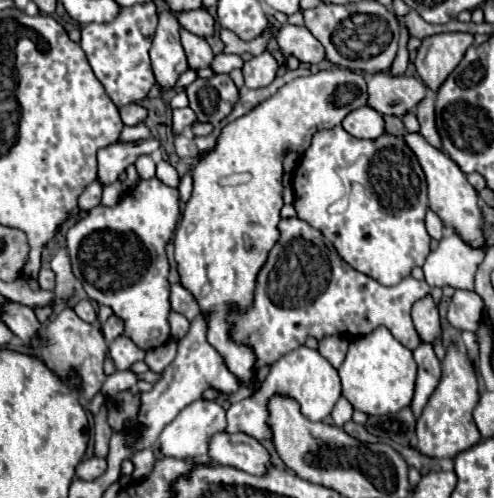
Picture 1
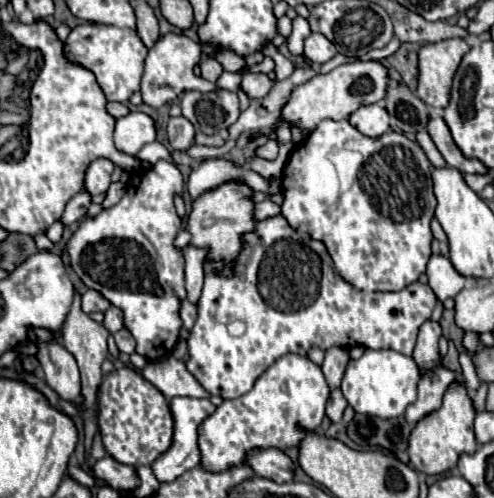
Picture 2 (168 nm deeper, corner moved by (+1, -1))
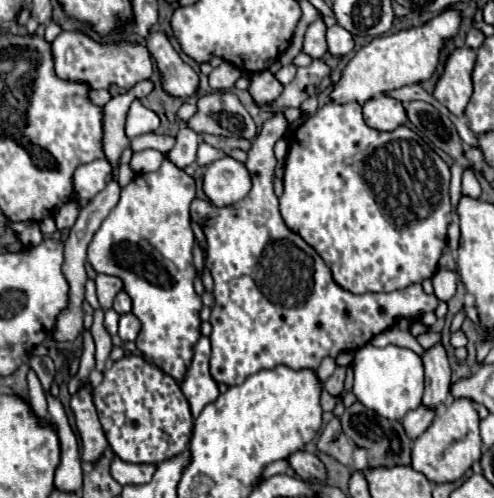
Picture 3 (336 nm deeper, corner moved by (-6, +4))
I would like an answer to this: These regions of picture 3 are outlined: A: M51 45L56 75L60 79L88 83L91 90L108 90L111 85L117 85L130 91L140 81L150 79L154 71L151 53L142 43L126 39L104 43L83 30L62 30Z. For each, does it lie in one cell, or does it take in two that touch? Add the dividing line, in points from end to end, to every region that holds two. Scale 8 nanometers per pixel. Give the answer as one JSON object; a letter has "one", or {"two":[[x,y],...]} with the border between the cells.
{"A":"one"}

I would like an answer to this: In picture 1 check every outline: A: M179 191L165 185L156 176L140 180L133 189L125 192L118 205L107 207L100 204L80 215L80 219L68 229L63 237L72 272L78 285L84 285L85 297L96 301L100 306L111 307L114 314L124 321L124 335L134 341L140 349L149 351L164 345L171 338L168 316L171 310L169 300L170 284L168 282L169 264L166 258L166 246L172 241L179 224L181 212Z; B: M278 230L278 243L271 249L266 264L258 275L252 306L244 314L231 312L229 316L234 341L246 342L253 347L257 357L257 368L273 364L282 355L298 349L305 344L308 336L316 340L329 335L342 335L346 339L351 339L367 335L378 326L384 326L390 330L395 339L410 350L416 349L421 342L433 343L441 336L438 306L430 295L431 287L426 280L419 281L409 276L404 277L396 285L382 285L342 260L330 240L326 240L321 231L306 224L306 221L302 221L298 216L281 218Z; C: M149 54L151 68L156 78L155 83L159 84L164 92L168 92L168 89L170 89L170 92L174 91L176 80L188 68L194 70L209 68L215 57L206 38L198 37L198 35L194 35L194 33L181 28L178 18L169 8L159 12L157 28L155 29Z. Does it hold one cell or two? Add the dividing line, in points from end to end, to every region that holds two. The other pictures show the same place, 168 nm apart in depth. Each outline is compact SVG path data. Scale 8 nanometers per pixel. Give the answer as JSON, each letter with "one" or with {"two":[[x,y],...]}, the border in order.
{"A":"one","B":{"two":[[430,293],[428,292],[418,298],[410,307],[413,327],[421,341]]},"C":{"two":[[181,28],[179,39],[188,67]]}}

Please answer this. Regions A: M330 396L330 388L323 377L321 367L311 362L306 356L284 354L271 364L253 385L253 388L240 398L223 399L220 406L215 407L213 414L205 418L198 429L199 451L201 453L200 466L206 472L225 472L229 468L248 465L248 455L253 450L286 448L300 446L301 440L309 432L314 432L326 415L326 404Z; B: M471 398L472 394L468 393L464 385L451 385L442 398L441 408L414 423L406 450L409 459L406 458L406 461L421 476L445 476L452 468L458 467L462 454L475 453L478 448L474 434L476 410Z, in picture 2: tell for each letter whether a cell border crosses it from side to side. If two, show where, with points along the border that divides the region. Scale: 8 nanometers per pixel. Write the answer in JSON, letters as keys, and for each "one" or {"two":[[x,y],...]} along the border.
{"A":"one","B":"one"}

